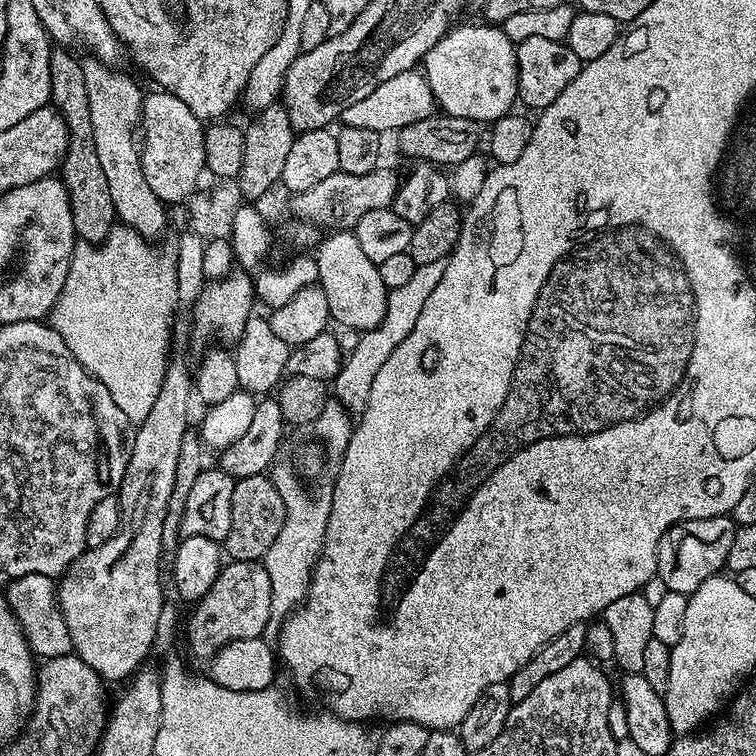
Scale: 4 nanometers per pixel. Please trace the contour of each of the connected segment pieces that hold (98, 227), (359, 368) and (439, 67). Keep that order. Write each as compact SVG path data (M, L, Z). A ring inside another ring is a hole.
M56 50L50 58L51 103L68 127L68 153L64 155L58 176L68 191L77 237L83 243L97 245L117 227L118 221L114 210L114 198L110 198L110 185L106 182L106 173L102 171L98 162L98 150L94 150L94 134L90 126L90 98L86 98L84 64L76 61L68 52L71 51Z
M444 259L417 265L413 277L405 285L389 291L387 313L383 316L382 322L370 331L361 333L357 337L358 342L354 348L345 355L342 367L332 382L332 392L337 403L343 405L349 413L363 412L366 402L369 400L375 375L382 370L383 363L398 348L402 339L410 334L415 322L418 322L422 307L430 298L431 291L438 285L447 265L448 261Z
M488 22L464 24L453 27L425 54L422 71L434 94L439 111L446 116L470 118L481 122L491 122L509 115L513 111L512 103L518 100L518 66L516 65L516 45L504 33L503 27Z

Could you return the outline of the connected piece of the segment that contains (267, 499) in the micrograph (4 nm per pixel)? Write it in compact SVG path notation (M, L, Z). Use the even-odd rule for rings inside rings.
M271 475L251 476L236 481L234 499L230 502L230 534L226 534L222 541L227 559L263 561L266 550L270 550L274 538L278 538L285 522L286 506Z

